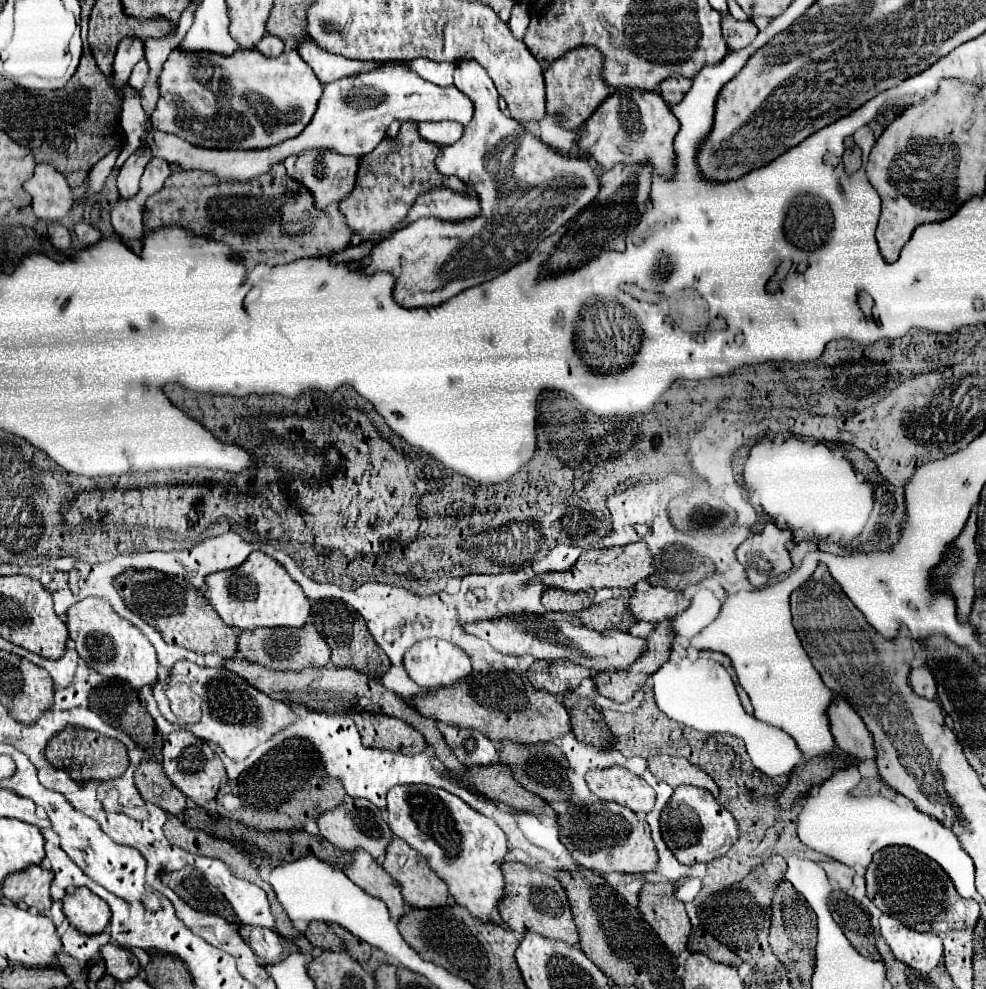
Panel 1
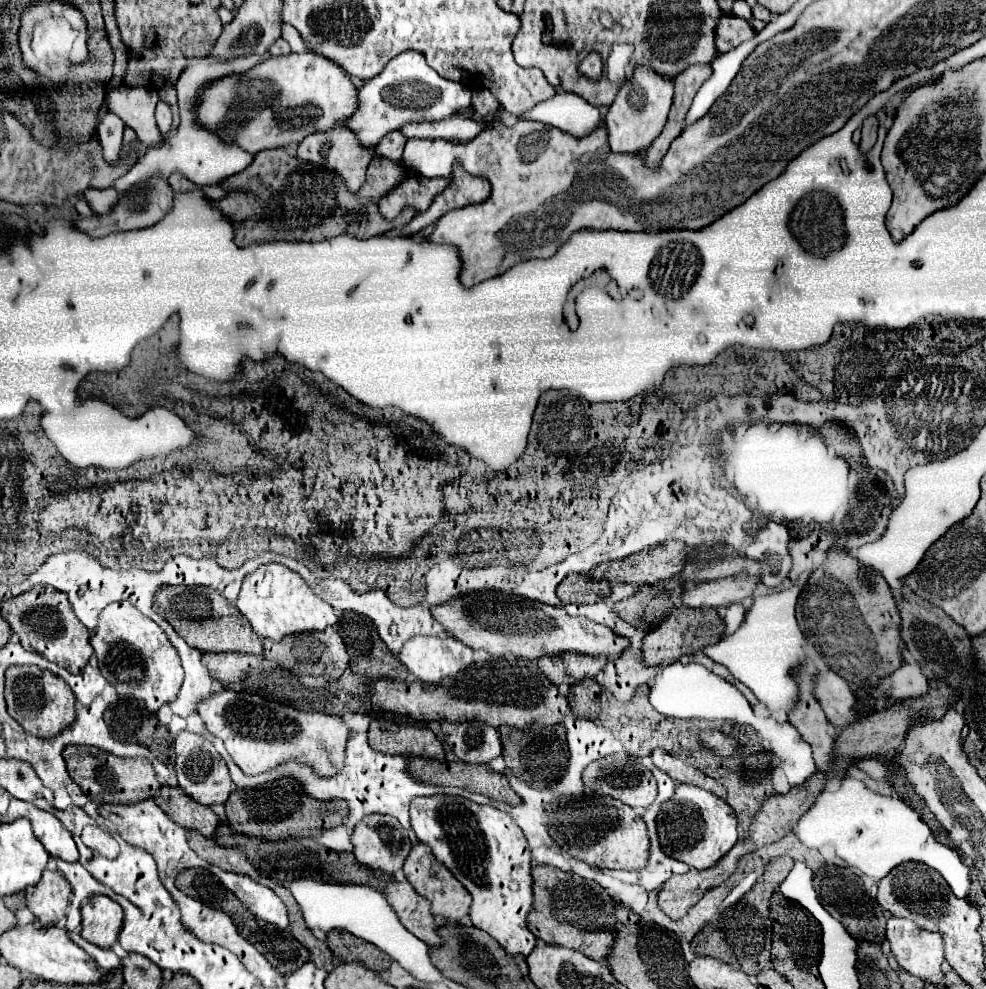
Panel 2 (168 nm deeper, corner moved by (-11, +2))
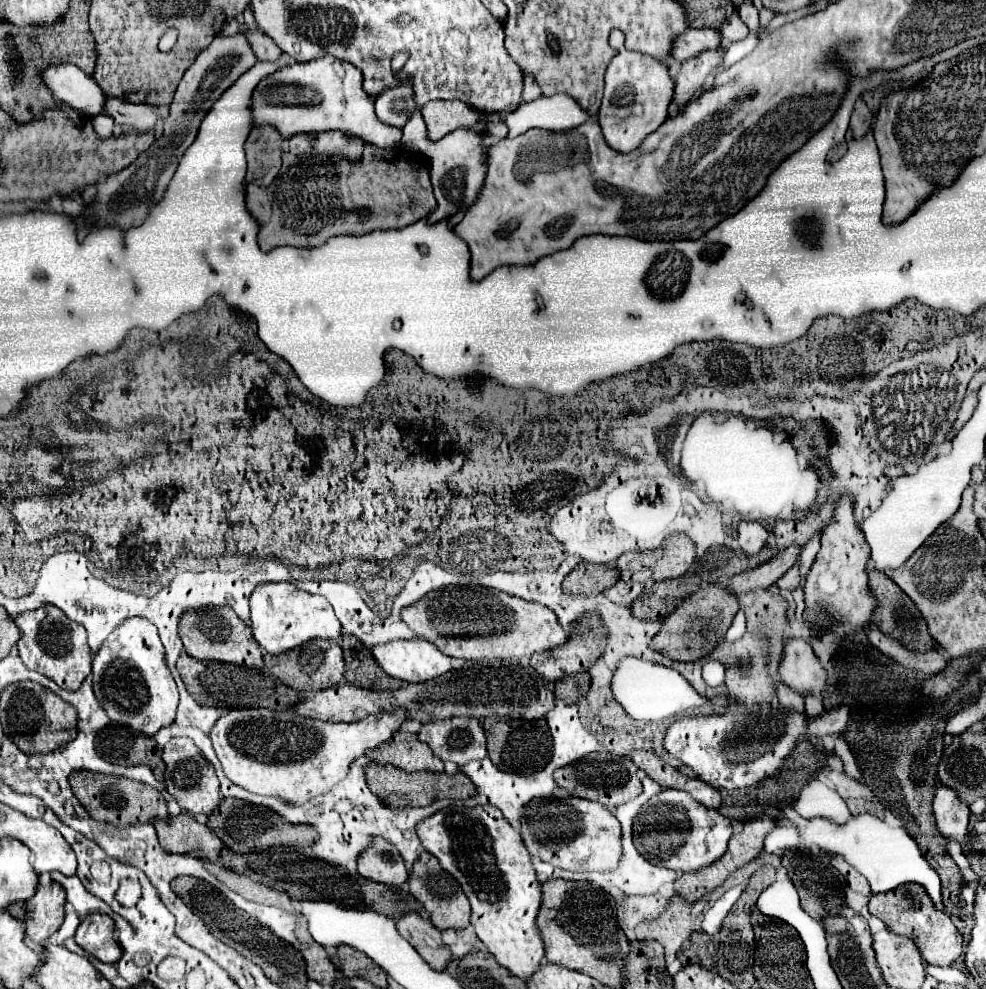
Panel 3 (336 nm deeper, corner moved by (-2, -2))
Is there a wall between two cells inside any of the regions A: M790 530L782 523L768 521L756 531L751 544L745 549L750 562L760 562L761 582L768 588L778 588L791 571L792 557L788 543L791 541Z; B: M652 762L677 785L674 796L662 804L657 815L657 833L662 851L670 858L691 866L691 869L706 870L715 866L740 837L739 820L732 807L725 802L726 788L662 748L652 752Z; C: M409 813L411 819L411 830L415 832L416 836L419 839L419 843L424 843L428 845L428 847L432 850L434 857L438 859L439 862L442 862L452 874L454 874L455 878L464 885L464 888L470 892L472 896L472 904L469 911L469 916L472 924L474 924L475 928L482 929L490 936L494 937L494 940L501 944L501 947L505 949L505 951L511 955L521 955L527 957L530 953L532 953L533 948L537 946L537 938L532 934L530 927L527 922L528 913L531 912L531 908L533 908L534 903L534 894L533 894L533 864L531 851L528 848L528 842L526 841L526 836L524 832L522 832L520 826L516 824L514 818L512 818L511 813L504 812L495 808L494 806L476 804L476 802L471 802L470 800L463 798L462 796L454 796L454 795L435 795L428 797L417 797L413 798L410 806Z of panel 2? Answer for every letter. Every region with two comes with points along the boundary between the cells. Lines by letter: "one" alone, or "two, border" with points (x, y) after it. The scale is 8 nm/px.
A: one
B: two, border (677, 785), (681, 783), (697, 785), (724, 799)
C: one

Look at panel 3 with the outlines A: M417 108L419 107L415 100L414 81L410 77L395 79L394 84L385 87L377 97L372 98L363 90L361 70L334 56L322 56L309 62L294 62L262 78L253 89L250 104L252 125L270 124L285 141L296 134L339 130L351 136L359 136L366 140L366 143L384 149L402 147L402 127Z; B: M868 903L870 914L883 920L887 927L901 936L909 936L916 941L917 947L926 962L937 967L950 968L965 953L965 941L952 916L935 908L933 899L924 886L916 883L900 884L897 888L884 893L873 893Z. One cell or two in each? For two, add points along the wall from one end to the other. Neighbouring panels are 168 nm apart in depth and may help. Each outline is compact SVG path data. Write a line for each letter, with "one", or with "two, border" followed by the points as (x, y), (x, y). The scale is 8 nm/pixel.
A: two, border (373, 98), (375, 116), (383, 123), (401, 127)
B: one

